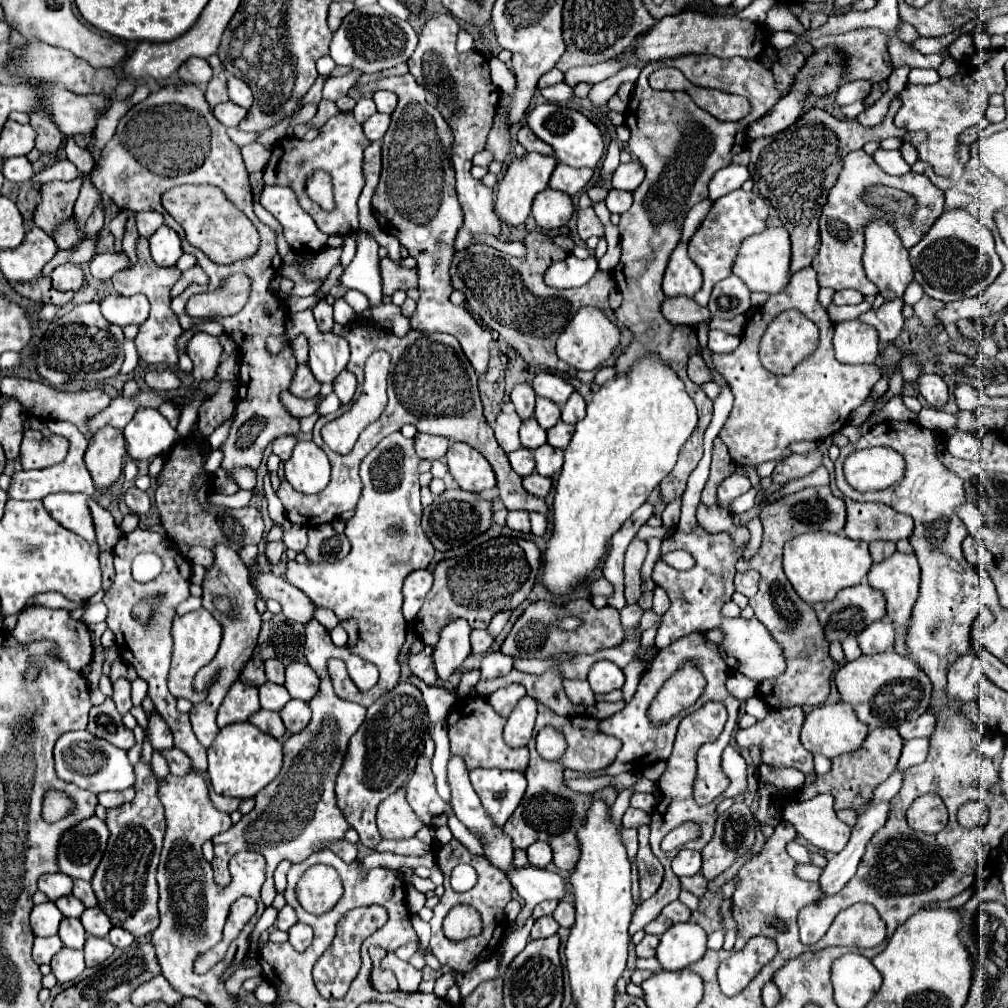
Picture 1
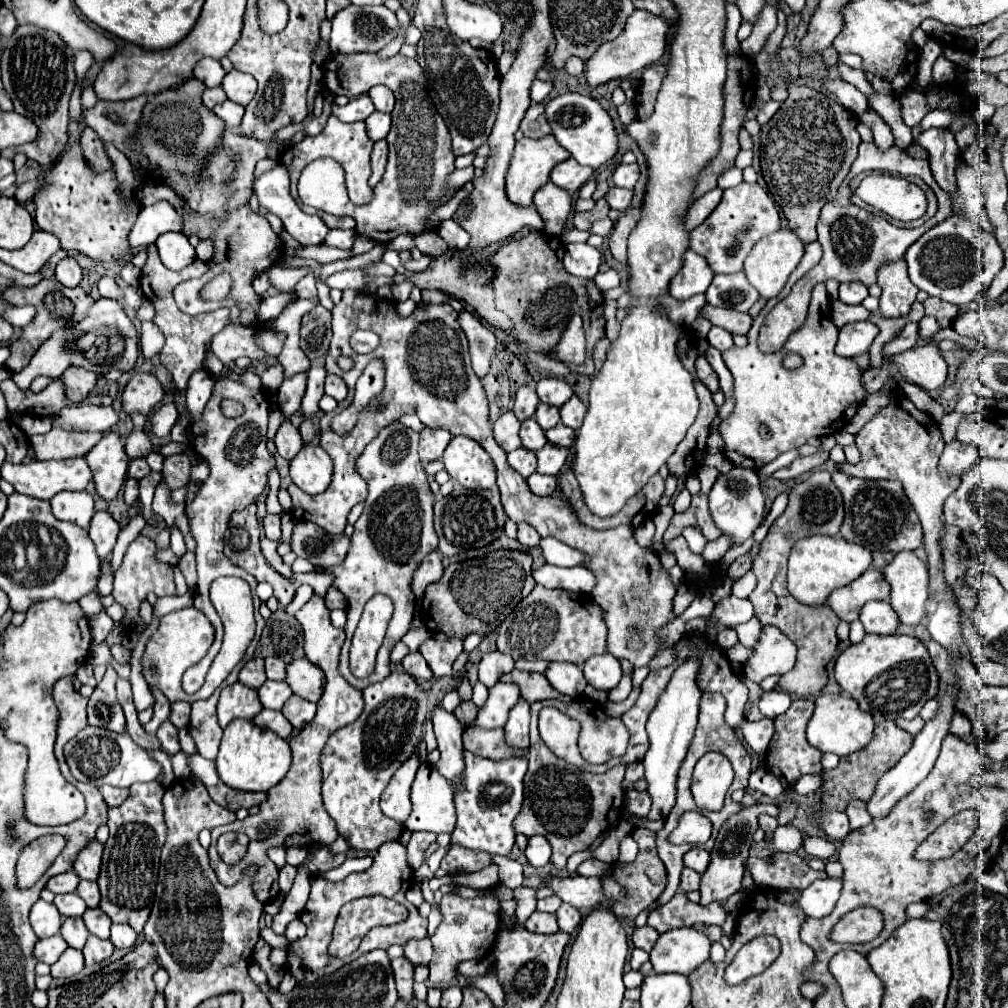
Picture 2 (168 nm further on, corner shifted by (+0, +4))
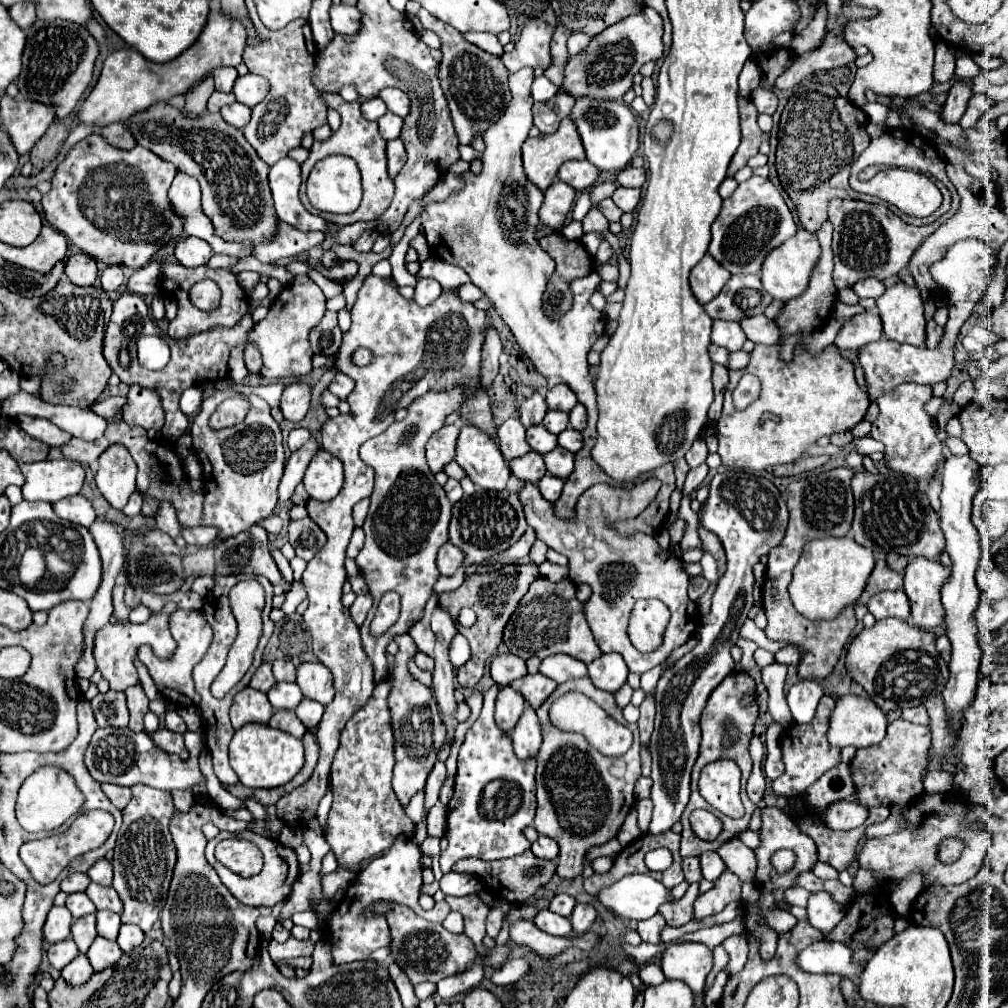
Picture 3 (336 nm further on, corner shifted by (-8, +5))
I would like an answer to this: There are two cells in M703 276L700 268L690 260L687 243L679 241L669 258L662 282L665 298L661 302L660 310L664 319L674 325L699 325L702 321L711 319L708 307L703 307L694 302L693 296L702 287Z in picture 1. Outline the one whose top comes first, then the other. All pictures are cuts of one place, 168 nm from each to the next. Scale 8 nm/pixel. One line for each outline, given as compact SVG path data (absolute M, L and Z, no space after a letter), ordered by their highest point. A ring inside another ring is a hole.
M679 241L669 258L662 282L665 297L693 297L702 287L703 276L700 268L690 260L687 243Z
M665 297L660 310L664 319L674 325L699 325L702 321L711 319L708 307L696 304L693 297Z

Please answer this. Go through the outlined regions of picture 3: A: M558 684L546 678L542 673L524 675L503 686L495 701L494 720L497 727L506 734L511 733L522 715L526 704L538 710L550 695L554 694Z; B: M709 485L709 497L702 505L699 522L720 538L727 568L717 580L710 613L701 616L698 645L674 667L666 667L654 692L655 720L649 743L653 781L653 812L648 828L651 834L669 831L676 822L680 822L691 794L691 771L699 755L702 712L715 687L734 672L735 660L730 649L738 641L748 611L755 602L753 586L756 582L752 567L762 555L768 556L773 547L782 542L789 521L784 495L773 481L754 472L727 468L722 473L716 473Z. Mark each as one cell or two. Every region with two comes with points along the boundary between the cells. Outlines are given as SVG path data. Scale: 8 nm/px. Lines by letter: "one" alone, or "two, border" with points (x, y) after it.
A: two, border (508, 684), (517, 690), (527, 703)
B: one

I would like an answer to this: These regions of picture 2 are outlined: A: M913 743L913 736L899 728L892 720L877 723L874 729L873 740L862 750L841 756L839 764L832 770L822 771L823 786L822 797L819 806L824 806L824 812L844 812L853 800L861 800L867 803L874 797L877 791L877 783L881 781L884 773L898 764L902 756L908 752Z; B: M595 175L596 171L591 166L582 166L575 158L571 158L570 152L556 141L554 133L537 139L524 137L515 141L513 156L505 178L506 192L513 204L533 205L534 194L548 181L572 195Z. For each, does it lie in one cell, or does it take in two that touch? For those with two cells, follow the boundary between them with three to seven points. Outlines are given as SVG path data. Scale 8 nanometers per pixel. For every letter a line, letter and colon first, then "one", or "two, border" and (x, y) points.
A: one
B: two, border (570, 158), (568, 157), (560, 161), (550, 171), (550, 180)

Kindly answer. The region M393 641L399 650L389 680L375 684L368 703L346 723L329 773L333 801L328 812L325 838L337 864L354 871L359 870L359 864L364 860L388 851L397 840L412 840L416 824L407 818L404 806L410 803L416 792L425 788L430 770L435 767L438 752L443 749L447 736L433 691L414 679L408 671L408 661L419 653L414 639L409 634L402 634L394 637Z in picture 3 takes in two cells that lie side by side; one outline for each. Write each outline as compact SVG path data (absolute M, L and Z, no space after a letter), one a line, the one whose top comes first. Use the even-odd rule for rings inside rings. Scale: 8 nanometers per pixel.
M402 634L394 637L399 650L395 655L396 662L390 673L391 691L387 703L391 712L391 723L395 739L395 764L391 785L398 802L402 807L410 803L416 792L425 788L430 770L435 767L438 752L446 740L445 722L439 714L433 691L414 679L408 671L408 661L419 653L411 635Z
M389 680L375 684L368 703L346 723L331 763L329 780L333 801L328 812L325 838L330 850L335 854L337 864L354 871L359 870L359 864L364 860L375 858L388 851L397 840L412 840L416 830L416 824L407 818L404 807L398 802L391 785L395 764L395 739L390 707L387 703L391 686Z

